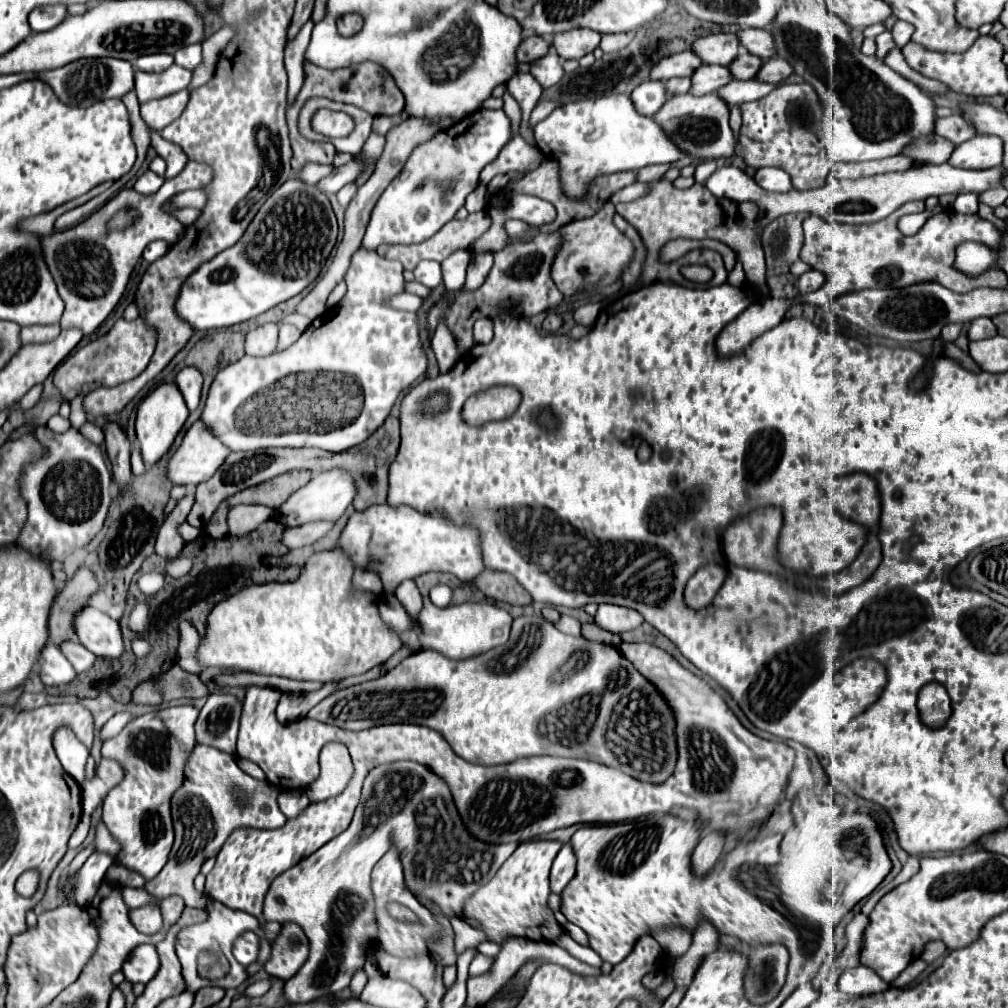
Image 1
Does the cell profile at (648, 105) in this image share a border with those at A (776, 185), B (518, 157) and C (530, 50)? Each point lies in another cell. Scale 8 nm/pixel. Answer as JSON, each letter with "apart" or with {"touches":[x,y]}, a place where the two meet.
{"A":"apart","B":"apart","C":"apart"}

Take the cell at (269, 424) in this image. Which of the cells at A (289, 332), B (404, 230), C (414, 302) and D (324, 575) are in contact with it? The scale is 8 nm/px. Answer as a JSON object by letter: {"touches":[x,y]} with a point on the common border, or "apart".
{"A":{"touches":[291,345]},"B":{"touches":[367,249]},"C":{"touches":[399,307]},"D":"apart"}

